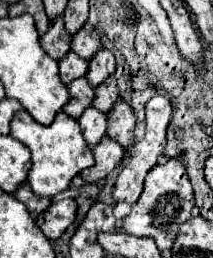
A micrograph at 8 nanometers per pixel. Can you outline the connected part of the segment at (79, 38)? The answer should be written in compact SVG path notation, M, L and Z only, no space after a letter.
M81 27L81 31L77 31L71 37L71 51L75 51L81 59L91 59L97 49L99 49L99 35L95 29Z

